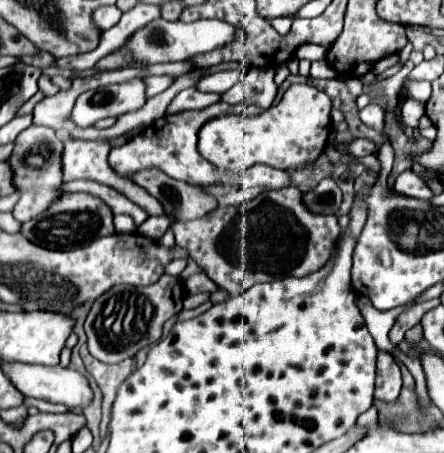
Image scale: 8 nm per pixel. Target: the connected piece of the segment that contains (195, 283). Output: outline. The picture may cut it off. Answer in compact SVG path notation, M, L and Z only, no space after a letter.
M193 275L187 279L185 283L185 289L189 295L193 293L203 293L203 291L209 291L209 293L215 293L219 287L207 277L207 275Z

